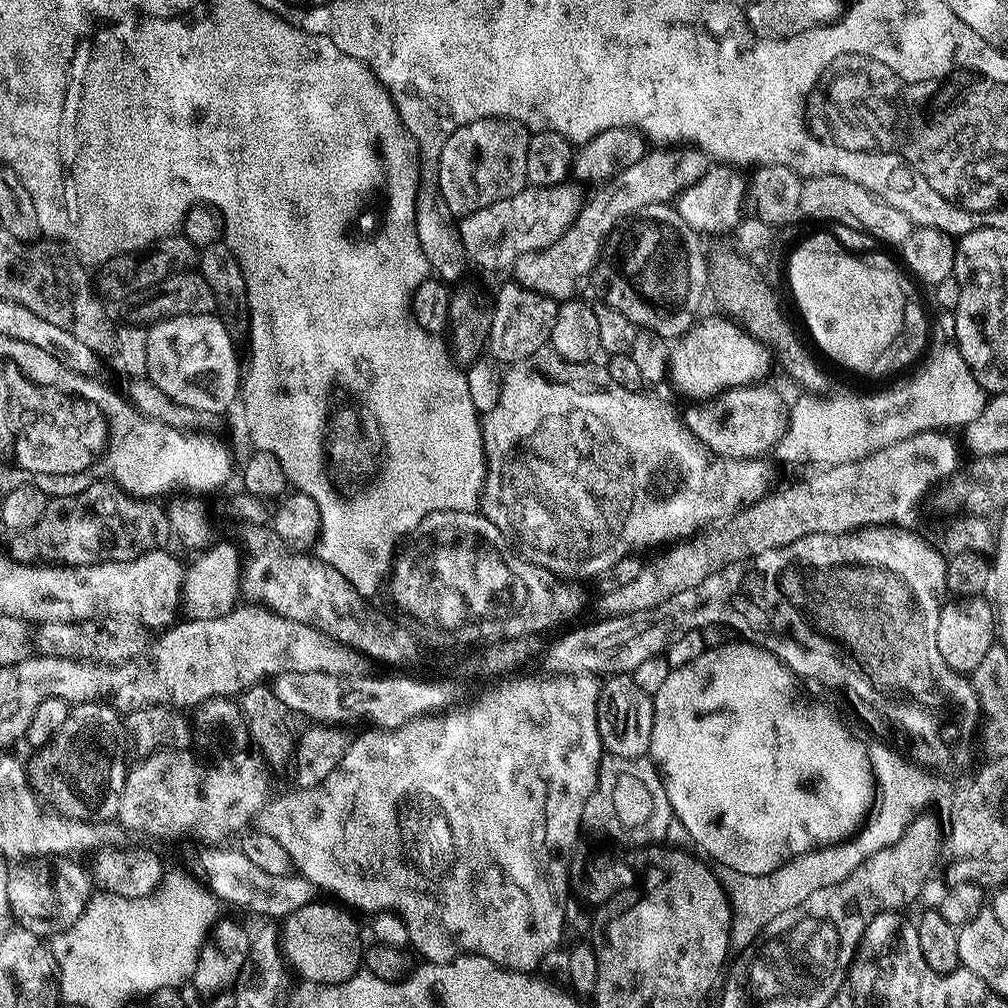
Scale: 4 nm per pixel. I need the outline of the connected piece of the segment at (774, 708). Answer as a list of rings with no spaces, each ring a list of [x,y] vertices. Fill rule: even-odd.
[[[729,642],[716,648],[705,647],[704,653],[694,658],[694,662],[686,662],[686,666],[669,671],[662,690],[652,696],[654,730],[650,742],[650,759],[664,780],[666,798],[670,798],[673,817],[688,831],[689,838],[705,852],[703,855],[709,861],[717,860],[715,863],[721,868],[738,870],[738,874],[761,876],[778,870],[788,861],[813,852],[816,848],[826,848],[829,844],[847,840],[867,821],[878,789],[873,761],[868,761],[867,750],[848,733],[847,726],[830,709],[823,708],[820,704],[803,704],[800,692],[796,689],[797,676],[777,656],[756,644],[739,643]]]

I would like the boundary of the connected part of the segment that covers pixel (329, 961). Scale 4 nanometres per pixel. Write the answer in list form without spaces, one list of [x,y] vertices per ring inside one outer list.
[[[313,902],[283,917],[284,959],[289,969],[301,976],[301,981],[310,984],[341,984],[361,971],[360,924],[348,913],[351,911],[347,907],[336,904]]]

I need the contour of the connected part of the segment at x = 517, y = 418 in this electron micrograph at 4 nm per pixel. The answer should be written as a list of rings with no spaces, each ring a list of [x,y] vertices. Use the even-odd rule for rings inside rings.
[[[551,350],[530,354],[530,358],[522,358],[517,364],[511,365],[507,369],[508,372],[503,373],[500,382],[502,394],[498,394],[498,406],[487,412],[482,420],[484,485],[480,495],[479,511],[487,520],[494,522],[496,531],[508,537],[532,563],[537,564],[539,568],[550,570],[557,578],[580,578],[576,576],[596,576],[599,572],[611,573],[616,563],[627,556],[643,553],[643,548],[652,548],[655,544],[667,545],[669,542],[691,537],[697,530],[719,521],[725,515],[724,511],[728,511],[728,514],[735,513],[763,497],[771,489],[768,487],[772,484],[772,468],[767,464],[767,459],[727,460],[725,456],[714,455],[693,436],[692,431],[682,423],[681,417],[675,416],[658,397],[647,396],[647,391],[644,390],[630,392],[625,388],[619,388],[610,378],[607,367],[595,368],[596,366],[592,362],[575,364],[562,359],[557,352]]]

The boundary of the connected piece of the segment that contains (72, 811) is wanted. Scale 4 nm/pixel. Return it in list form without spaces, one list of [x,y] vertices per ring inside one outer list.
[[[90,700],[86,704],[77,704],[69,711],[62,730],[58,730],[58,734],[54,734],[48,744],[31,753],[32,761],[29,759],[26,764],[28,780],[41,801],[60,815],[91,824],[112,822],[120,815],[120,799],[130,767],[129,761],[124,761],[124,748],[126,752],[126,724],[121,713],[111,703]]]

